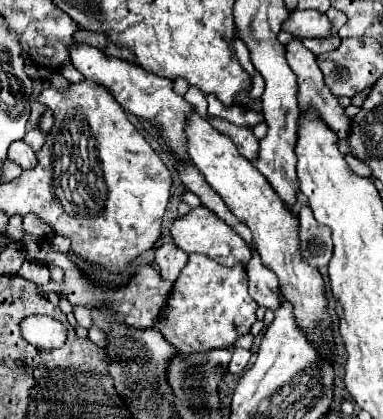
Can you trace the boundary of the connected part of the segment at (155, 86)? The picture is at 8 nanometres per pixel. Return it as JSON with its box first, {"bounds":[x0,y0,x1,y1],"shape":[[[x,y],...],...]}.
{"bounds":[69,44,191,158],"shape":[[[73,44],[69,46],[69,58],[71,64],[91,82],[105,86],[107,90],[111,90],[111,94],[115,96],[115,100],[127,110],[133,112],[135,116],[147,118],[151,122],[155,122],[157,126],[161,126],[161,130],[165,132],[165,140],[171,146],[171,152],[177,158],[189,158],[187,150],[185,150],[185,118],[191,112],[191,106],[185,102],[183,96],[177,96],[173,90],[173,82],[169,78],[151,74],[147,70],[143,70],[137,64],[125,62],[125,60],[117,60],[117,58],[109,58],[105,54],[101,54],[101,50],[87,46],[87,44]]]}

